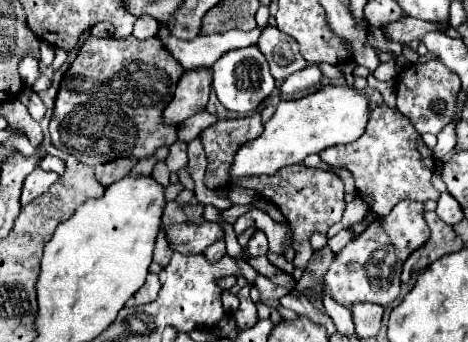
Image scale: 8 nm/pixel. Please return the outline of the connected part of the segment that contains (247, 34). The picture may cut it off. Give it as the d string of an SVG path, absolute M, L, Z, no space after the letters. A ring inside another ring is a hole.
M227 31L227 33L215 33L215 35L203 35L195 37L193 41L181 41L177 37L159 37L161 45L181 63L185 69L195 67L213 67L213 63L231 49L241 49L247 45L255 45L261 31Z

